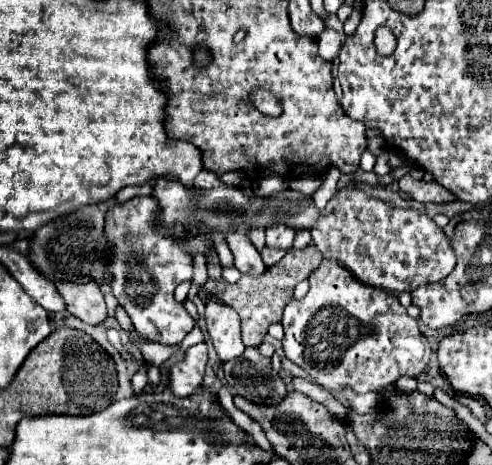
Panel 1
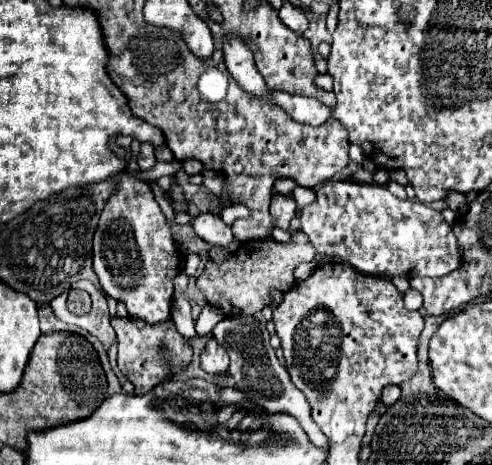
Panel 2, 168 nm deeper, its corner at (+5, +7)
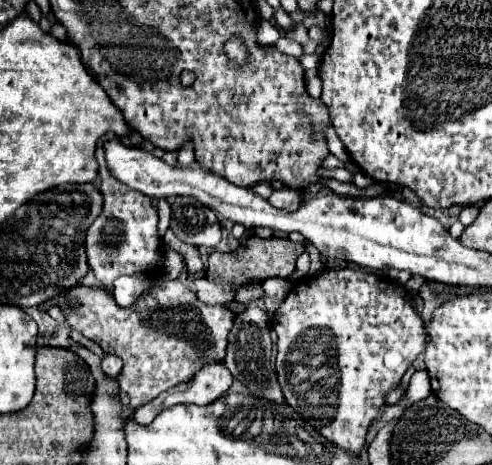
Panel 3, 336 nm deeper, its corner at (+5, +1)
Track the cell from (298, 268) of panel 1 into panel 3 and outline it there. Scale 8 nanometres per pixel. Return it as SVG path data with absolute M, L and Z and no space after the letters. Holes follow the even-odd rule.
M277 234L273 238L251 236L251 238L247 238L245 246L239 248L237 252L229 252L229 254L213 252L207 260L207 280L215 282L215 284L243 286L247 282L261 282L271 276L285 278L287 274L291 274L295 270L295 262L297 262L299 254L303 254L303 250L305 250L303 244L291 242L287 236L277 236Z

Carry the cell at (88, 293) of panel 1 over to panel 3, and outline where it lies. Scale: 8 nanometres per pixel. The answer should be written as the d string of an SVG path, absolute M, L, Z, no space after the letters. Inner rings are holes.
M105 354L101 366L103 366L103 372L105 372L107 376L113 376L113 378L119 378L119 374L121 374L121 370L123 370L123 362L121 362L121 358L117 358L115 354Z

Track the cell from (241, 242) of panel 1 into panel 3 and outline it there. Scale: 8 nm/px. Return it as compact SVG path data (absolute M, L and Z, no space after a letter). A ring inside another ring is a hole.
M177 196L171 202L171 230L193 246L215 248L221 240L221 226L215 212L193 196Z

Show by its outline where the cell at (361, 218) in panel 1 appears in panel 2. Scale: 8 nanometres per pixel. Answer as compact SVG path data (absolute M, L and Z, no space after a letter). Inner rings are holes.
M355 180L321 184L315 202L303 208L301 228L317 254L337 256L371 276L445 276L461 264L455 234L441 212L421 202L401 200L379 184Z

